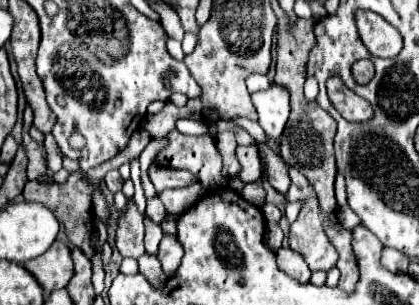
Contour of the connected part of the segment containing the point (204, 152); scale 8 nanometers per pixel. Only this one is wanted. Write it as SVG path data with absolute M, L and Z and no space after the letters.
M179 131L169 133L169 145L155 157L159 165L185 169L199 177L205 189L225 187L227 179L221 175L221 155L215 147L215 139L205 135L183 135Z

